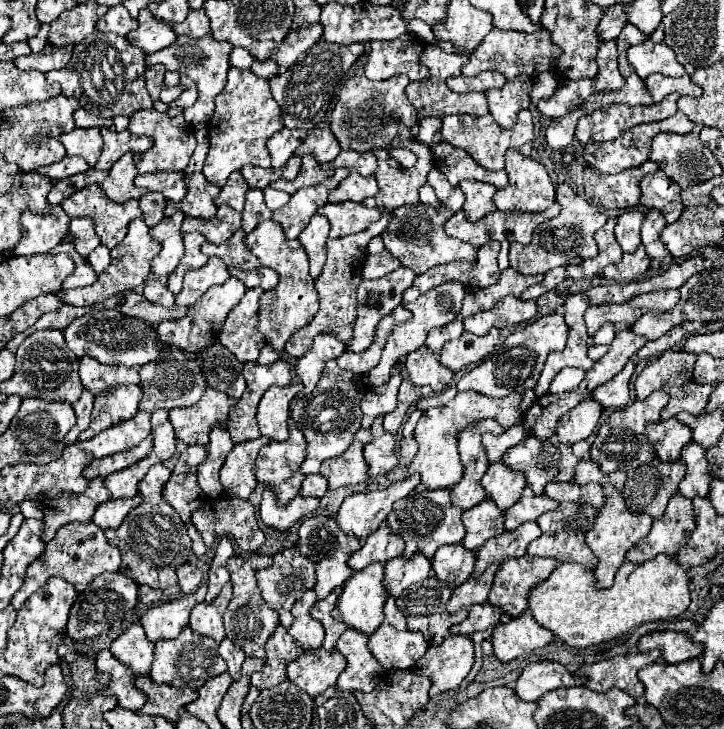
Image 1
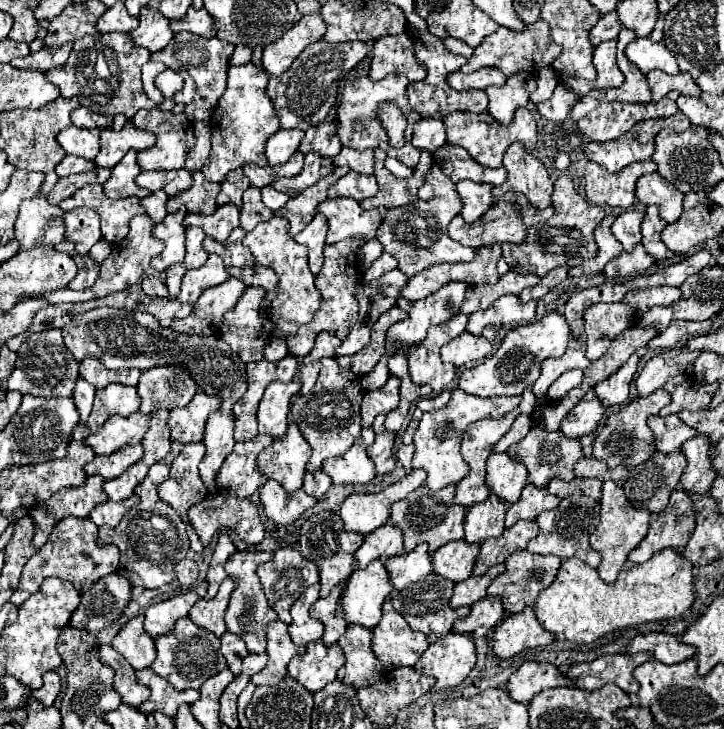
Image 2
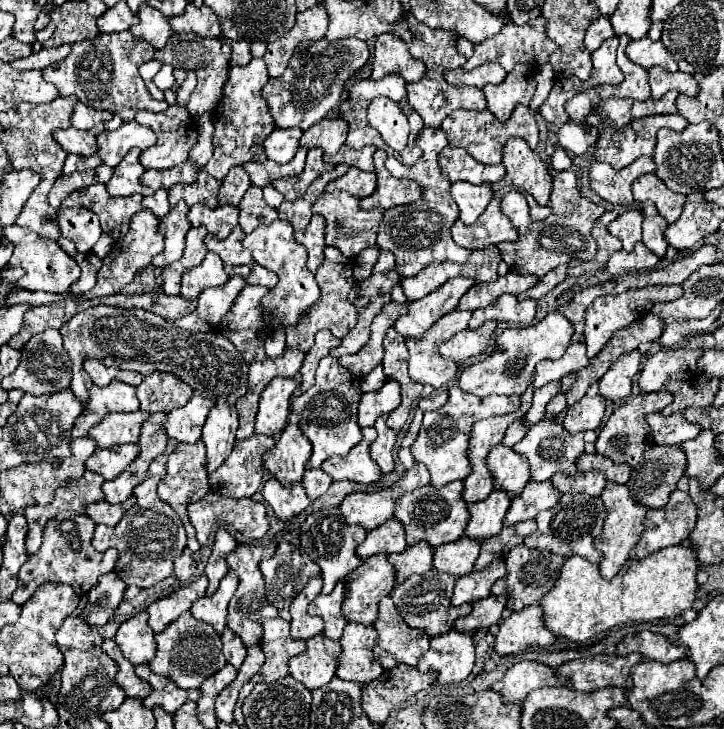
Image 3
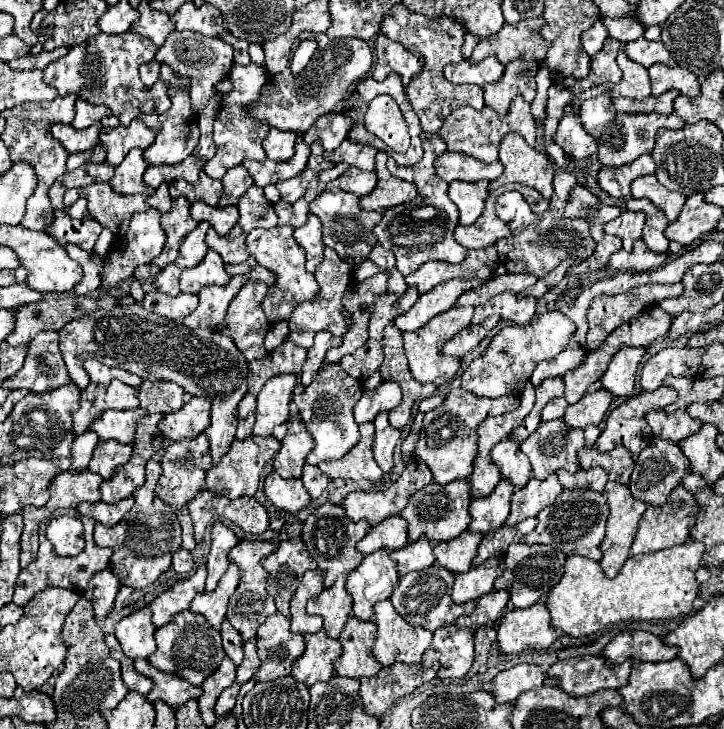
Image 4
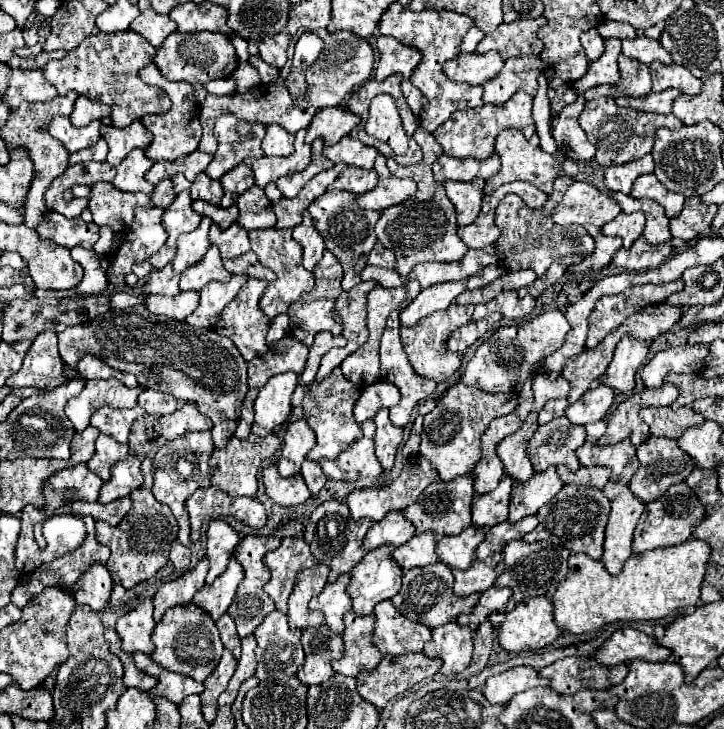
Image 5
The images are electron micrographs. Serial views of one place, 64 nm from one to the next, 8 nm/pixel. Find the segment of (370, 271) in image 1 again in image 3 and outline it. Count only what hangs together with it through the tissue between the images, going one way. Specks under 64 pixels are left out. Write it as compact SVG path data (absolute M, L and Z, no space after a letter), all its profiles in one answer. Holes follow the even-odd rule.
M380 250L380 256L374 264L374 272L388 272L394 270L394 254L388 250Z

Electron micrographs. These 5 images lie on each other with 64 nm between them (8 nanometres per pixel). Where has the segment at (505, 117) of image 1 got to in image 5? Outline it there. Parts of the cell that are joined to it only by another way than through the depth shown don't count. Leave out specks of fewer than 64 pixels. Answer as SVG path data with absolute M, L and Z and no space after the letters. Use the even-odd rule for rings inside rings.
M516 56L508 58L502 72L482 84L484 88L484 102L490 104L504 104L516 90L524 90L536 96L538 76L544 70L544 62L538 56Z

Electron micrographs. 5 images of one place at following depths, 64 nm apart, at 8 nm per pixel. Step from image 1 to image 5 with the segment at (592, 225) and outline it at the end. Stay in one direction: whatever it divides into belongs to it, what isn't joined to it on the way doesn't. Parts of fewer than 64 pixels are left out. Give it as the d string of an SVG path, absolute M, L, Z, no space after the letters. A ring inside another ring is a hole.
M558 176L554 182L554 190L546 200L544 208L532 210L528 208L518 196L508 194L500 206L496 208L496 226L500 228L500 238L496 240L494 248L496 248L496 256L500 260L500 264L508 270L508 272L516 272L516 270L524 270L530 268L534 270L538 276L542 276L548 266L562 256L570 256L570 254L578 254L578 256L588 256L594 250L594 238L582 228L582 226L558 226L552 222L550 212L552 208L558 204L558 200L562 200L564 192L568 190L568 186L574 180L568 176Z

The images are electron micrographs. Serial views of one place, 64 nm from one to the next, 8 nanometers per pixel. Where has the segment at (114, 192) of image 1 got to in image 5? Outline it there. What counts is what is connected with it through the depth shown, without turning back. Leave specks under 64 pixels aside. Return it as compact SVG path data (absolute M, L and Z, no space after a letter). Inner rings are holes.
M132 150L120 164L118 172L112 180L114 186L118 186L124 192L144 192L150 194L154 190L154 184L144 180L144 174L150 170L154 162L144 154L144 150Z

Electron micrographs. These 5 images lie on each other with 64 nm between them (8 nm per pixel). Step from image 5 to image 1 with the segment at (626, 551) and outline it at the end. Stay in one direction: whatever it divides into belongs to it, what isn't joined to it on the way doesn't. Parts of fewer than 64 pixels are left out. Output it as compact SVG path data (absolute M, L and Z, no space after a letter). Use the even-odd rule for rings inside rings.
M604 484L604 506L600 508L598 512L598 518L596 518L596 524L594 528L588 532L586 536L586 544L588 548L596 554L596 558L600 560L594 574L596 574L596 580L598 580L598 586L600 588L610 588L612 582L614 582L614 576L620 568L620 564L624 562L624 556L626 552L642 538L646 538L646 534L650 532L650 526L652 526L652 518L648 514L630 514L630 510L626 508L626 502L622 498L622 492L616 490L612 484Z

